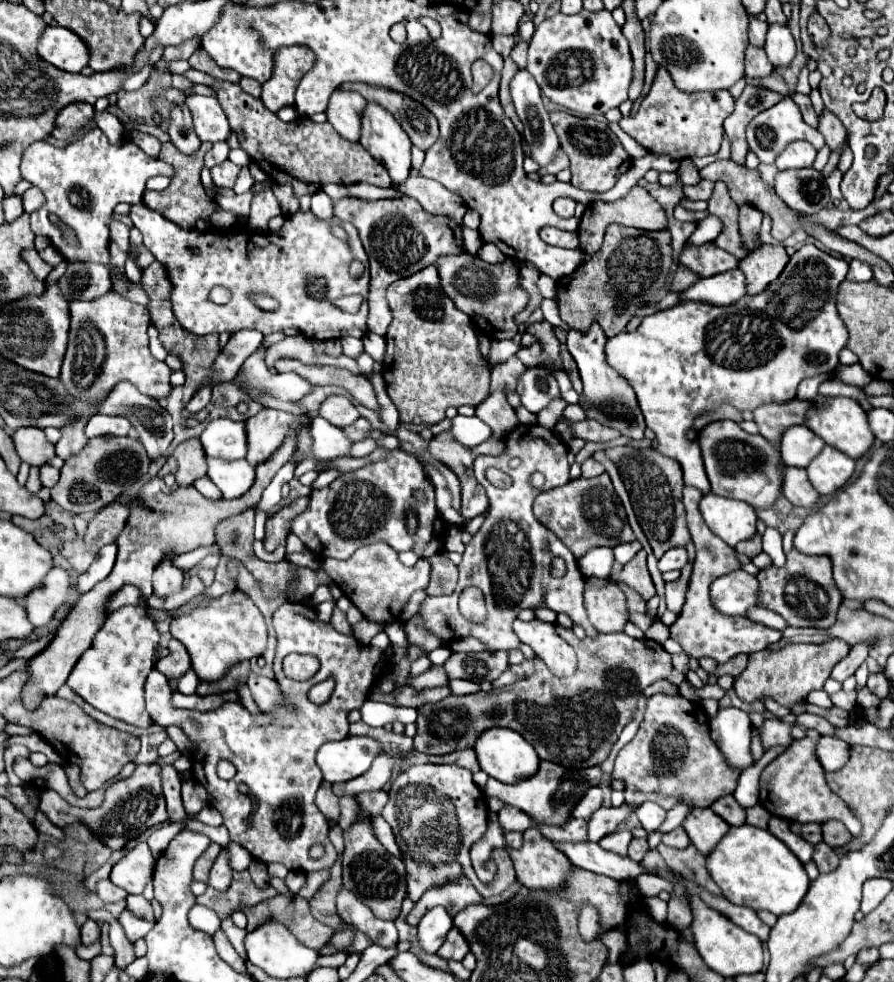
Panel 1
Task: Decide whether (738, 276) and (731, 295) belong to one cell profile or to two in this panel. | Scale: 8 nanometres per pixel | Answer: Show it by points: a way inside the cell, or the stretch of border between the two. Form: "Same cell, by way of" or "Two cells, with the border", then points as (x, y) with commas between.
Same cell, by way of (738, 286)

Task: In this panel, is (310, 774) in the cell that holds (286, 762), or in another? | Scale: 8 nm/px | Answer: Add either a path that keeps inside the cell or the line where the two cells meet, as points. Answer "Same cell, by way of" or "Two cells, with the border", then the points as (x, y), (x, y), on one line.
Same cell, by way of (298, 772)

